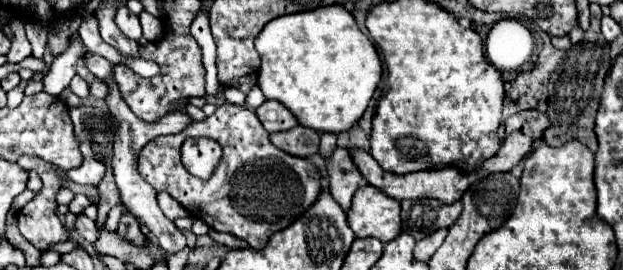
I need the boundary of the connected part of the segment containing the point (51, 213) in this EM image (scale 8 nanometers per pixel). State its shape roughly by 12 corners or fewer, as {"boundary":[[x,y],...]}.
{"boundary":[[38,156],[18,166],[36,170],[42,190],[18,212],[22,236],[38,250],[66,242],[56,214],[64,178]]}

